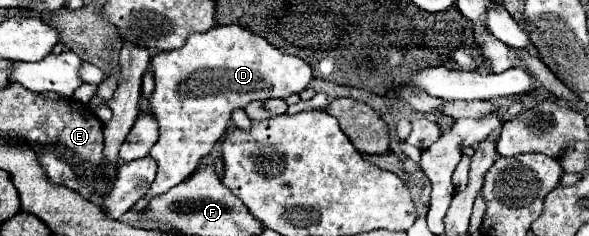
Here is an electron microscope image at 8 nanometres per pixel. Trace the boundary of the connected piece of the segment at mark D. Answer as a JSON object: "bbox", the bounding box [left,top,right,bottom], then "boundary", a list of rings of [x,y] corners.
{"bbox":[134,24,312,210],"boundary":[[[230,24],[230,26],[214,26],[212,30],[204,34],[192,34],[186,42],[186,46],[158,52],[154,56],[154,80],[156,88],[150,96],[150,100],[142,100],[142,112],[150,112],[158,124],[160,124],[160,138],[152,148],[152,156],[158,162],[158,174],[156,180],[150,186],[150,192],[134,204],[134,210],[144,210],[146,200],[168,192],[172,186],[184,182],[190,178],[196,168],[200,166],[202,156],[206,156],[212,146],[218,142],[218,138],[226,132],[232,120],[232,112],[236,108],[246,108],[254,100],[268,100],[268,98],[286,98],[290,94],[300,94],[308,88],[312,80],[312,68],[298,56],[288,56],[280,52],[276,46],[266,42],[262,36],[254,32],[244,32],[242,26]]]}

